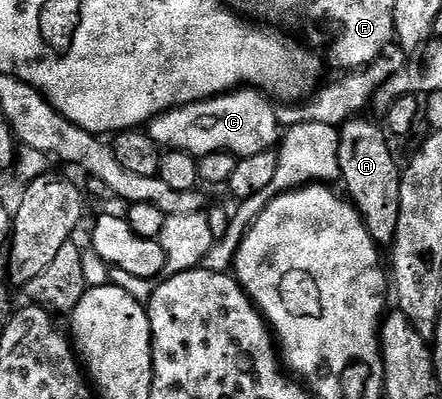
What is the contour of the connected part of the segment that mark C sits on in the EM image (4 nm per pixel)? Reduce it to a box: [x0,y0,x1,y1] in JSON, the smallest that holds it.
[147,87,283,159]

